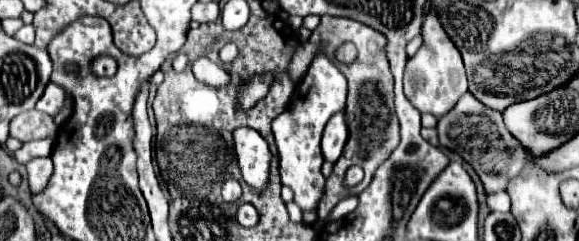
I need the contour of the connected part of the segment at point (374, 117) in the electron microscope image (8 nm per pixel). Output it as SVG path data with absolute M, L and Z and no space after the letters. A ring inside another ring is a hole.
M322 16L322 24L312 32L312 36L306 42L298 44L298 48L294 50L292 62L290 62L292 66L286 68L286 74L290 76L290 80L294 84L298 84L306 76L306 70L308 70L310 62L314 60L316 52L322 50L326 56L332 56L332 52L342 42L348 42L348 40L354 42L358 48L358 58L354 64L350 64L350 66L340 64L340 72L348 80L348 100L346 100L346 112L344 112L346 124L348 124L348 142L344 146L340 160L334 164L330 178L326 180L326 190L324 190L324 196L322 196L318 212L316 212L320 222L328 220L332 208L342 198L360 194L370 184L376 168L386 160L386 156L390 156L394 152L394 148L400 142L400 130L398 130L398 118L394 112L394 94L392 94L394 80L392 80L388 60L384 54L386 38L380 32L376 32L376 30L356 22L356 20L350 20L350 18ZM350 166L360 166L364 170L364 180L360 184L356 184L354 188L344 186L344 174Z

